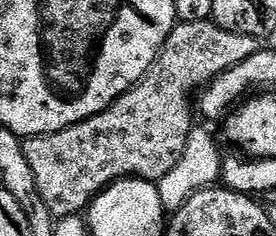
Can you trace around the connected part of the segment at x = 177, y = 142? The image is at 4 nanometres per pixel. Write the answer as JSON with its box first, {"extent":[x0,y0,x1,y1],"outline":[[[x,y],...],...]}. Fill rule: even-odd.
{"extent":[24,20,257,219],"outline":[[[211,20],[180,22],[170,32],[156,62],[148,69],[148,75],[117,102],[110,104],[101,114],[90,116],[62,132],[27,139],[24,142],[24,155],[26,160],[30,160],[34,184],[46,208],[50,208],[53,219],[69,218],[71,214],[87,211],[96,195],[112,183],[121,182],[123,178],[141,178],[147,182],[159,183],[160,178],[166,176],[166,172],[170,172],[178,160],[182,160],[182,152],[186,152],[188,137],[194,128],[194,95],[222,72],[254,56],[257,49],[257,39],[245,34],[232,34]]]}

